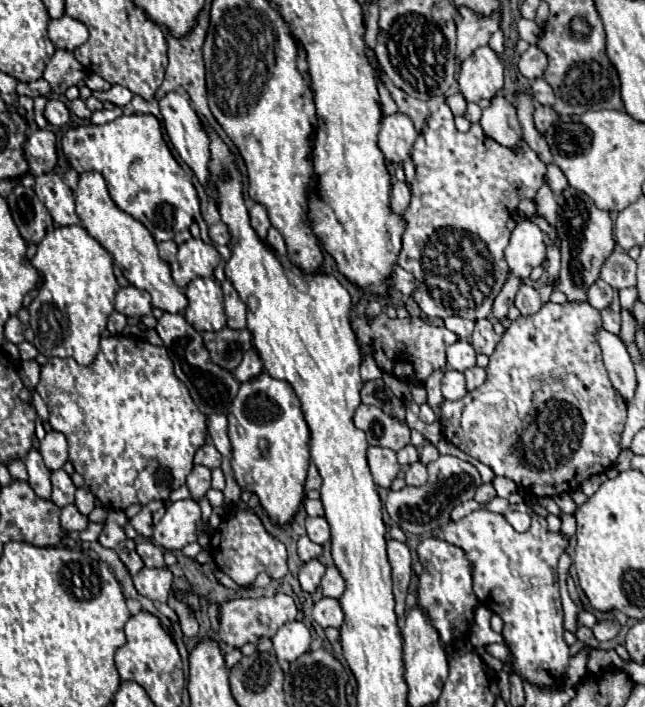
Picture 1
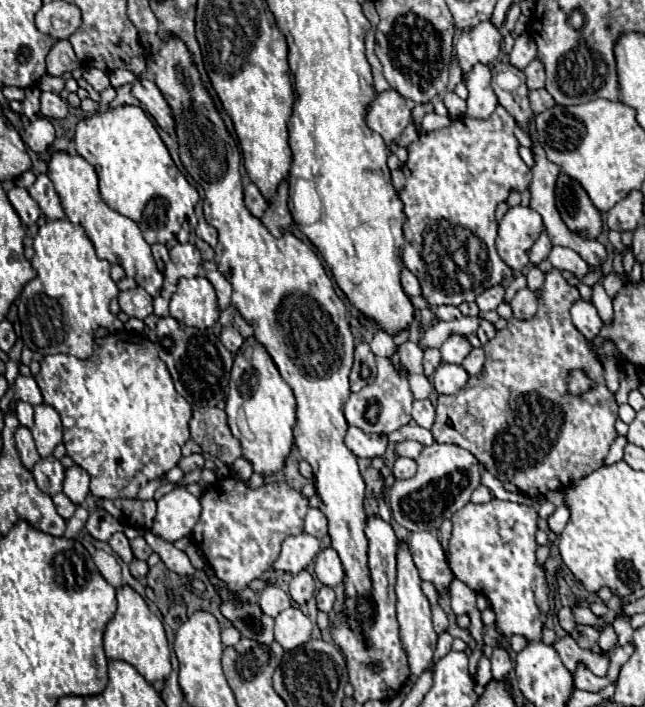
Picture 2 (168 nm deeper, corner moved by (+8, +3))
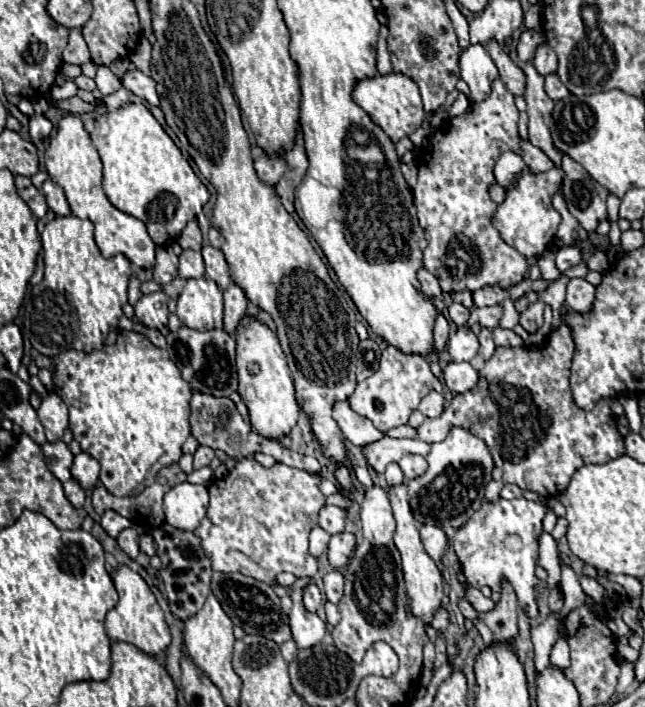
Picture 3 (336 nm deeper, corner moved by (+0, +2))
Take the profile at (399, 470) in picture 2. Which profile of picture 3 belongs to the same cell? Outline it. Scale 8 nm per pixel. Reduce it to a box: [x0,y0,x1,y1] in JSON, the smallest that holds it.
[398,454,428,480]

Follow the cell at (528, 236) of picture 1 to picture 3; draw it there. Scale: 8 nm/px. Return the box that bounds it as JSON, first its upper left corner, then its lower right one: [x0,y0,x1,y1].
[494,168,564,260]

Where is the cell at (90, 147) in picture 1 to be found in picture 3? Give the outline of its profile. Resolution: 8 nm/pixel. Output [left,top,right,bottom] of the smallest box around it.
[92,104,211,246]

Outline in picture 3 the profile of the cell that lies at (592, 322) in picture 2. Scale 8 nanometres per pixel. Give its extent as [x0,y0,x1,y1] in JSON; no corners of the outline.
[566,278,596,312]

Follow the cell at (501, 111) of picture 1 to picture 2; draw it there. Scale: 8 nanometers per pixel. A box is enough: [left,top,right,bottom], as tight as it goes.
[466,65,498,119]

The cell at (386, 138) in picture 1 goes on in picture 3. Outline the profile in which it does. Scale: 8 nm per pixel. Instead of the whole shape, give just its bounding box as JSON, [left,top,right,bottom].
[352,70,424,142]

